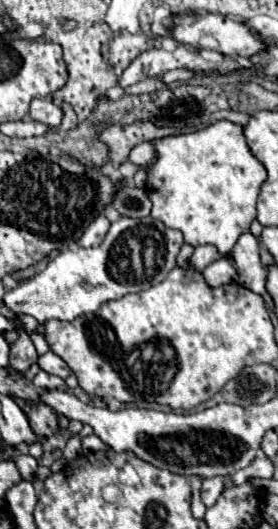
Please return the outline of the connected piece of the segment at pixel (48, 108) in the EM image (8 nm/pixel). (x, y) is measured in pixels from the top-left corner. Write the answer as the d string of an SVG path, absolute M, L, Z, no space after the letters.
M33 99L31 119L39 123L47 123L51 127L59 127L63 121L63 109L53 99Z

